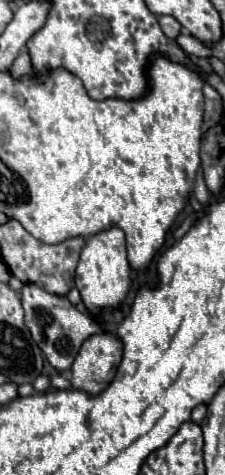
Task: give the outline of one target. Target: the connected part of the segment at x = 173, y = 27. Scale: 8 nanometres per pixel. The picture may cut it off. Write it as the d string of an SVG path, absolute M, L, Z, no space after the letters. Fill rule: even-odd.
M159 16L159 24L161 24L161 30L165 32L165 36L169 36L169 38L177 38L177 34L181 32L181 24L173 16Z

